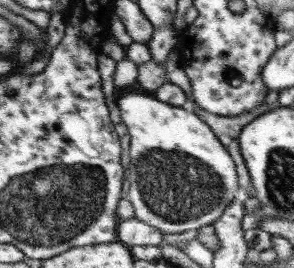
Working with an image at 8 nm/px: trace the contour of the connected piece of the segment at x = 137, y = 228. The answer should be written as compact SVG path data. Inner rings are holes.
M137 217L120 222L120 242L127 246L161 246L165 243L164 233Z

